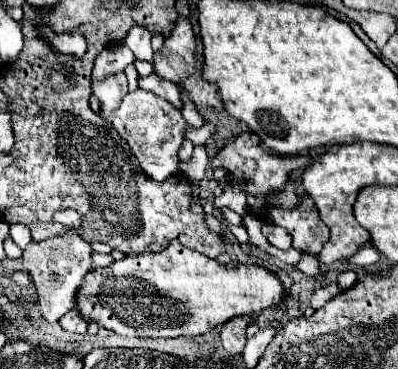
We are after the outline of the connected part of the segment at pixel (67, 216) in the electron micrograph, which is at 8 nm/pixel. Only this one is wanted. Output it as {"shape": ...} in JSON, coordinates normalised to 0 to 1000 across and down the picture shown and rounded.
{"shape":[[[143,569],[138,596],[158,602],[163,612],[198,612],[204,607],[204,580],[188,575],[188,569]]]}

